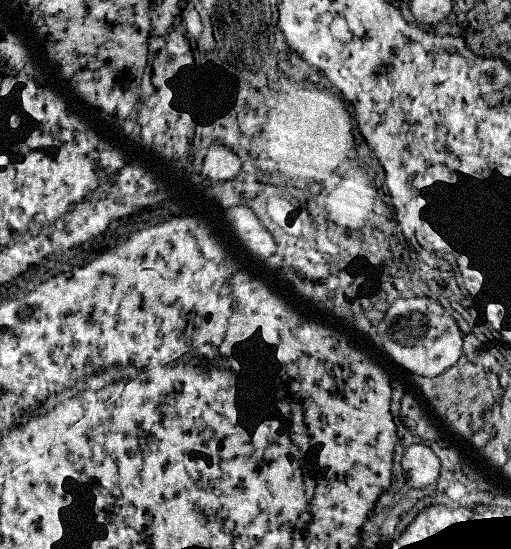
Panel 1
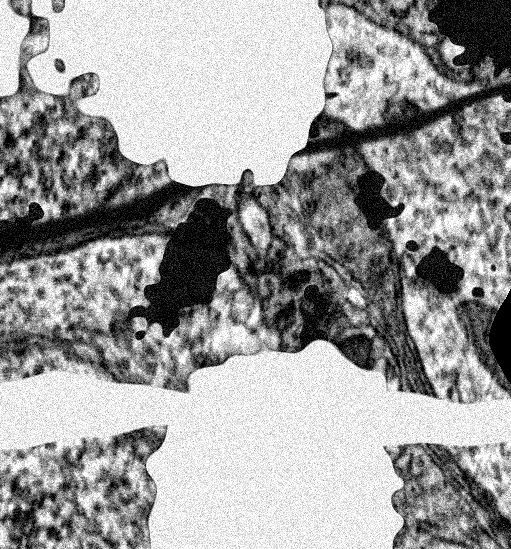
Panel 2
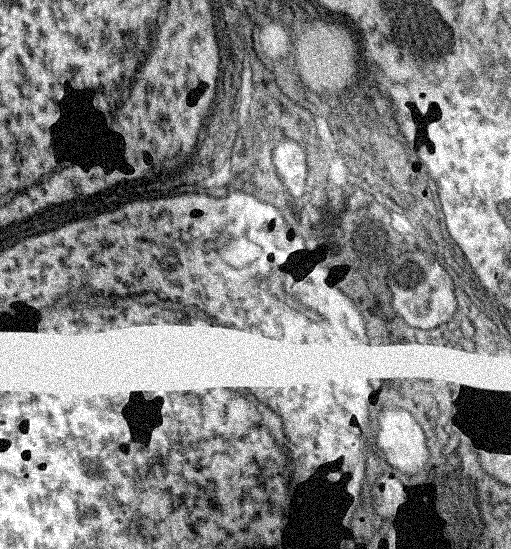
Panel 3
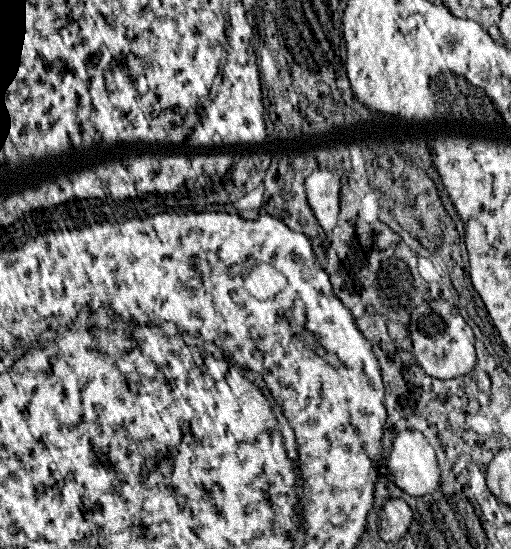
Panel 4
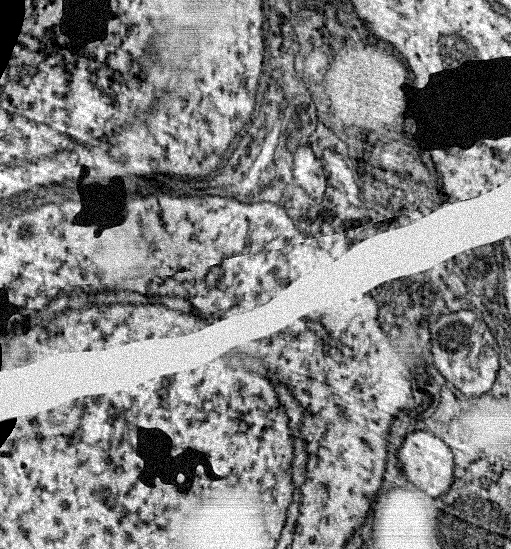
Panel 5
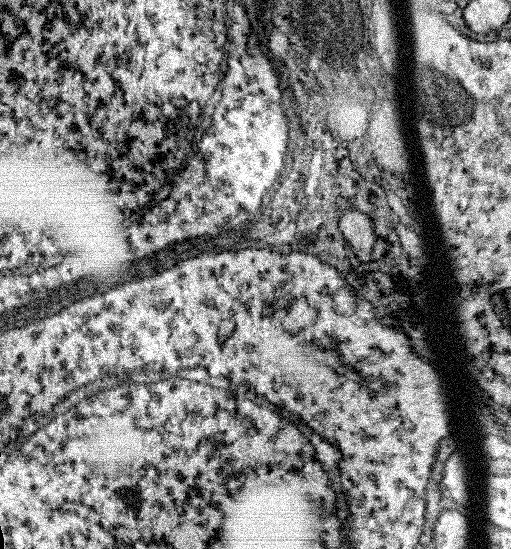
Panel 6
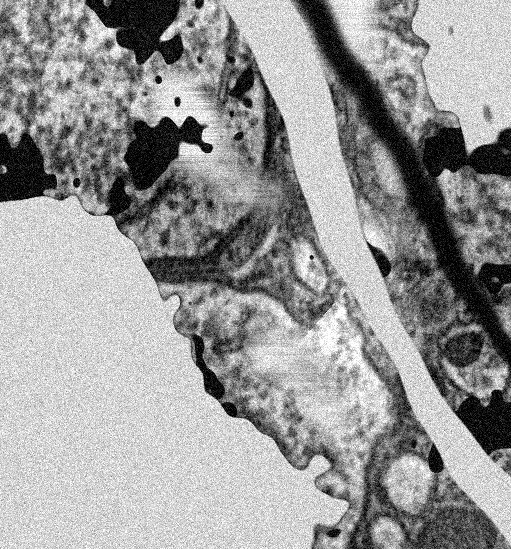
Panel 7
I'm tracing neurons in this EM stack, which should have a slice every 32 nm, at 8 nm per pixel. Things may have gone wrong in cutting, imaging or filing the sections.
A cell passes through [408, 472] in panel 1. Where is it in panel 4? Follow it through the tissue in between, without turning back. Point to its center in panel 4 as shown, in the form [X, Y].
[395, 521]

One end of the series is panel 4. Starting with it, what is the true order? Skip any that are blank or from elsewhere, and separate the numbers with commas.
4, 3, 6, 2, 5, 7, 1

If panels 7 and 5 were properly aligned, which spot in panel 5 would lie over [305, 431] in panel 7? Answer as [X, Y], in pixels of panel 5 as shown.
[319, 390]

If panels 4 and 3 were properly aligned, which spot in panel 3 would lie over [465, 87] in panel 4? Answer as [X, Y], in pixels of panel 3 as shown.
[411, 0]

